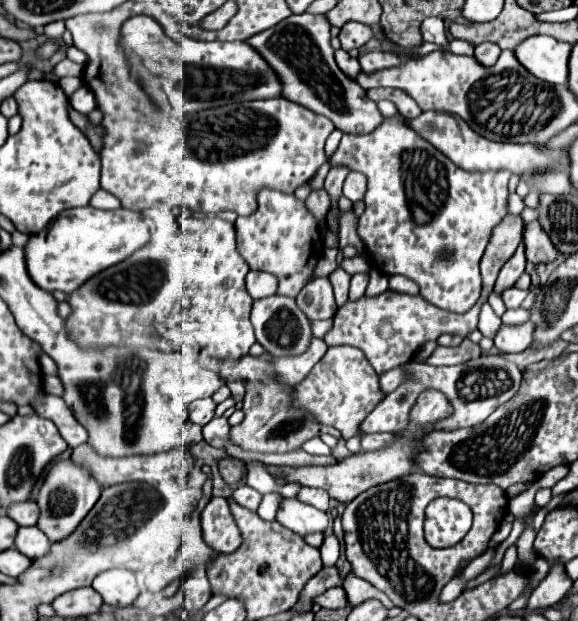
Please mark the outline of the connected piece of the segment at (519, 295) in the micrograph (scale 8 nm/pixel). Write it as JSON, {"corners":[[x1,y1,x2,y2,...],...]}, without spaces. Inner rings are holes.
{"corners":[[508,289,506,293,504,293,504,305,506,305,506,309,518,309,520,307,520,303,524,301,524,297,526,297,526,293,528,291,522,291,522,289]]}

